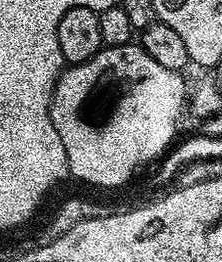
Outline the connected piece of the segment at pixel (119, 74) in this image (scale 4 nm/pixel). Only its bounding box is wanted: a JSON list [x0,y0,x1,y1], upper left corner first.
[50,42,189,188]

